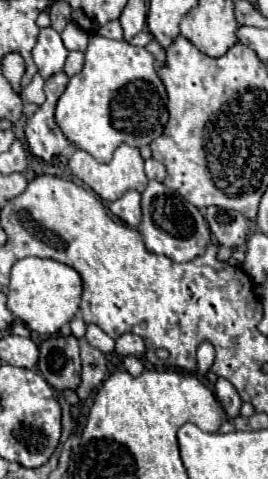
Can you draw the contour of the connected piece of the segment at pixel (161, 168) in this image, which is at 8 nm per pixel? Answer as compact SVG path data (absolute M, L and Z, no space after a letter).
M147 159L147 161L145 161L145 175L147 175L149 179L159 179L159 181L163 181L165 175L167 175L167 171L165 171L165 165L163 165L163 163L159 163L159 161L155 161L155 159Z

